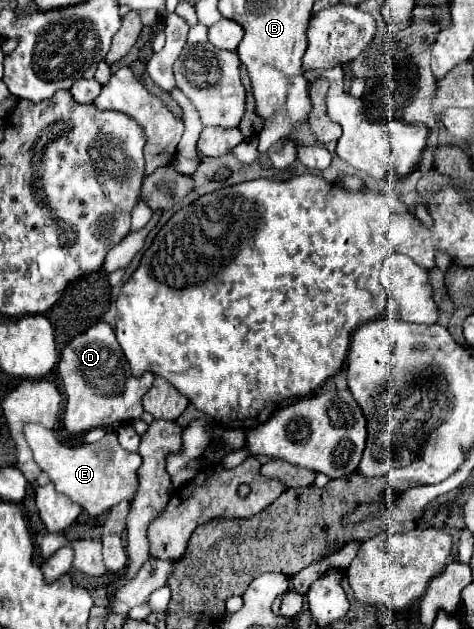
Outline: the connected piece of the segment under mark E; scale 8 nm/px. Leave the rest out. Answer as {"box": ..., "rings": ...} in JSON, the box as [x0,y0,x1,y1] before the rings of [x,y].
{"box":[22,424,142,516],"rings":[[[26,424],[22,432],[26,438],[32,438],[32,456],[36,464],[42,468],[42,472],[46,472],[48,478],[54,482],[56,490],[66,494],[72,502],[80,504],[90,516],[98,516],[110,510],[114,504],[122,500],[130,502],[134,498],[134,492],[138,488],[136,470],[140,468],[142,458],[136,452],[124,450],[114,432],[108,432],[102,440],[94,444],[84,444],[76,448],[60,444],[54,432],[44,428],[42,424]]]}

